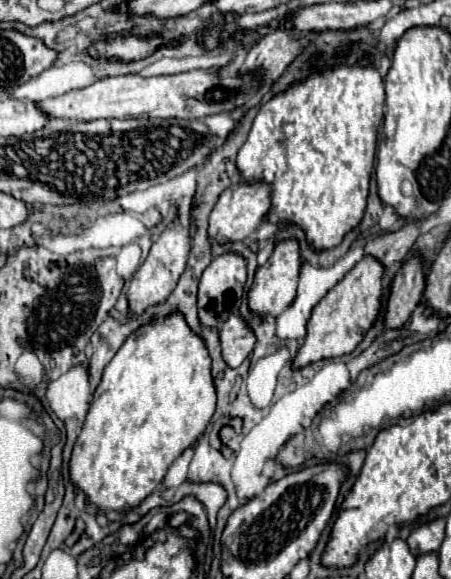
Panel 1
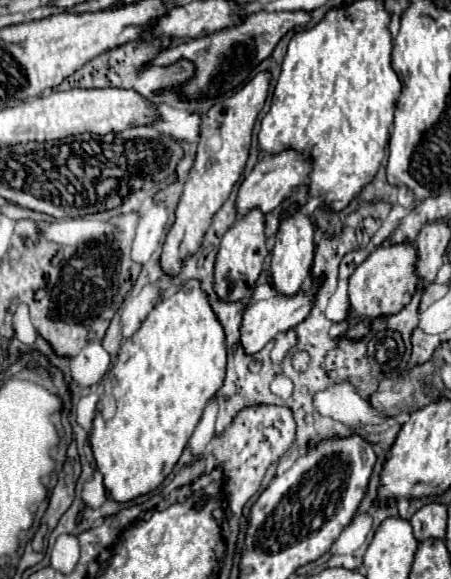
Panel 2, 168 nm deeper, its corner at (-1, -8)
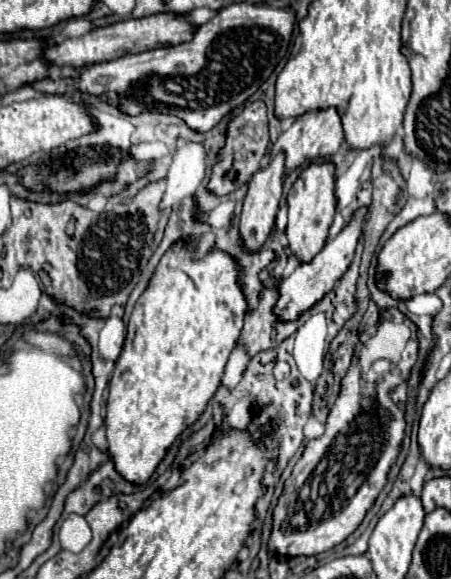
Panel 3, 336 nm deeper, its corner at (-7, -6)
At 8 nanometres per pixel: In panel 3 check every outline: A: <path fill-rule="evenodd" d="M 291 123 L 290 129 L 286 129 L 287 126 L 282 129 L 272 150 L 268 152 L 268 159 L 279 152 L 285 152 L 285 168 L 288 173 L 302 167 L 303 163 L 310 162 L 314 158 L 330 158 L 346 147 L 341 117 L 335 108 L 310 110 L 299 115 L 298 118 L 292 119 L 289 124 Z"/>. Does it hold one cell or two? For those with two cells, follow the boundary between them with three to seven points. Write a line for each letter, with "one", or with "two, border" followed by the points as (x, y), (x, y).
A: one

